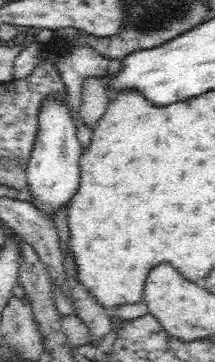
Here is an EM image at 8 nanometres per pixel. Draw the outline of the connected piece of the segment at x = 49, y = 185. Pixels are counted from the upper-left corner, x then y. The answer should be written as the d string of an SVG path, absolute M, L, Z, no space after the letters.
M50 95L41 102L37 116L37 134L33 142L31 156L27 160L26 182L32 196L30 200L38 210L53 219L61 206L68 206L73 194L79 188L80 166L84 148L77 136L74 118L71 116L68 103Z

